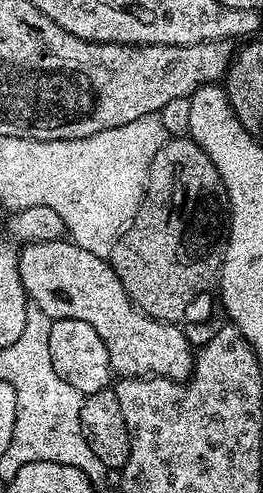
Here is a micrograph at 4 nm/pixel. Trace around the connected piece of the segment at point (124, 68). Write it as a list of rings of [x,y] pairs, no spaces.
[[[222,39],[184,47],[157,43],[138,49],[112,43],[91,43],[87,51],[91,51],[95,63],[107,67],[107,79],[103,79],[103,87],[99,87],[99,123],[83,123],[83,127],[71,131],[71,135],[63,131],[63,135],[55,135],[57,140],[84,139],[107,128],[120,127],[139,117],[162,112],[169,101],[188,98],[196,87],[218,84],[230,71],[237,47],[232,40]]]

